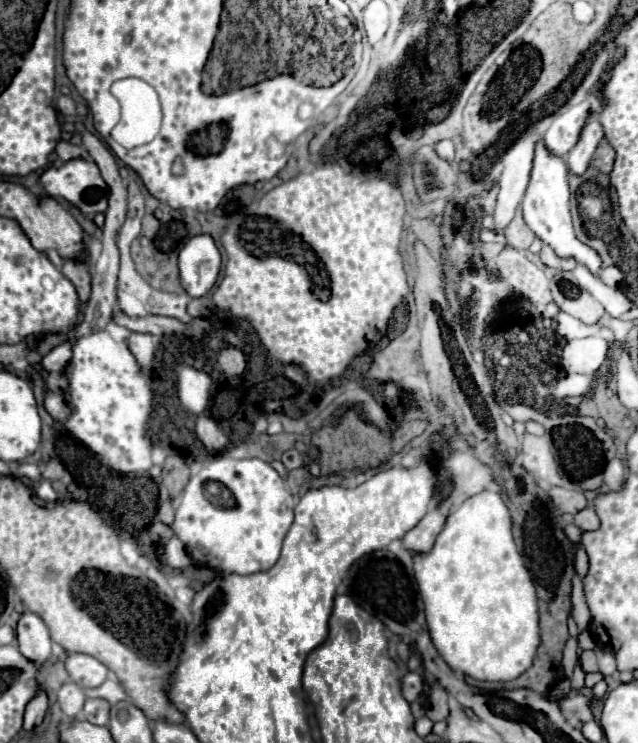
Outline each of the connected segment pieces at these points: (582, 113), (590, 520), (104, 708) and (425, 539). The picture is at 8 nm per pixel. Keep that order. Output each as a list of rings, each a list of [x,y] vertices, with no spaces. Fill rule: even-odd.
[[[582,103],[568,113],[560,115],[544,135],[544,147],[552,155],[566,155],[578,141],[578,135],[586,123],[590,103]]]
[[[586,507],[586,509],[582,509],[580,513],[576,513],[576,515],[574,515],[574,523],[576,523],[582,531],[596,531],[596,529],[600,527],[600,519],[598,519],[598,515],[594,513],[592,507]]]
[[[88,699],[84,703],[84,719],[94,725],[108,725],[110,705],[104,699]]]
[[[436,503],[424,515],[424,519],[412,531],[408,531],[402,537],[404,547],[408,551],[414,551],[414,553],[422,553],[422,551],[432,549],[432,545],[436,541],[436,535],[440,533],[440,529],[444,527],[444,523],[446,523],[446,511],[444,511],[442,503]]]

